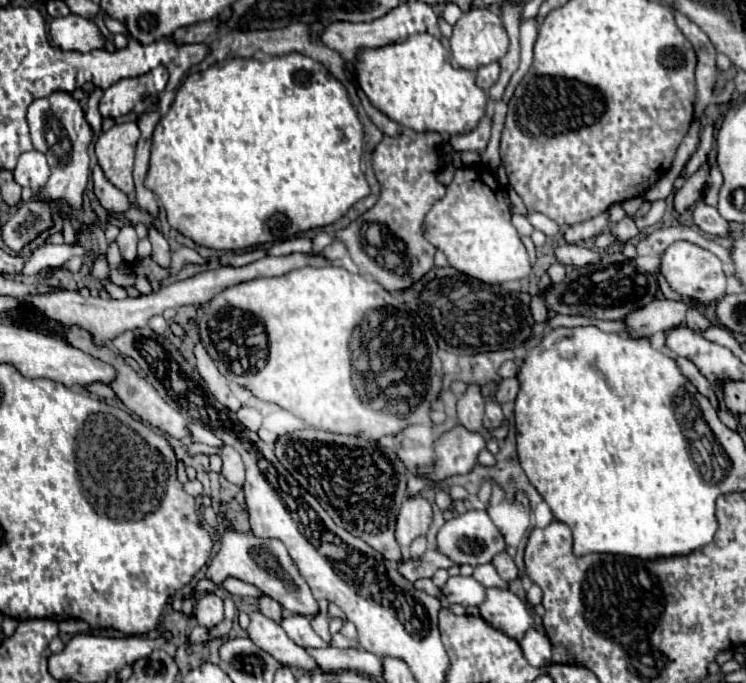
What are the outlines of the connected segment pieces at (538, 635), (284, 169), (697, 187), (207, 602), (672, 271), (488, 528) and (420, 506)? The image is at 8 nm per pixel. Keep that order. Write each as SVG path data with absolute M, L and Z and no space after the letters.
M528 629L524 639L520 641L520 647L524 651L524 657L534 667L546 667L552 663L552 647L544 631L540 629Z
M290 53L282 57L270 57L266 63L256 59L230 59L224 63L216 63L210 69L202 73L192 73L186 77L186 81L180 85L176 99L170 107L170 111L158 121L154 129L152 139L152 157L150 157L150 169L146 175L146 187L160 199L162 207L166 209L168 223L180 231L184 237L190 237L196 245L216 249L216 251L240 251L264 243L276 243L292 239L308 229L324 227L334 221L338 221L356 201L364 199L370 193L368 181L360 169L362 159L362 143L364 143L364 131L362 123L350 103L348 91L344 85L330 77L326 73L324 65L318 65L318 61L304 57L300 53Z
M708 163L702 165L686 183L682 189L678 189L674 193L674 211L676 213L684 213L690 205L694 205L706 187L706 179L708 179Z
M214 593L202 595L198 599L198 607L196 607L196 619L200 625L212 629L218 623L224 621L224 607L222 607L222 599L216 597Z
M676 241L674 245L670 245L664 251L664 255L662 255L662 275L666 277L668 285L676 293L680 293L682 297L696 299L704 293L706 279L704 279L702 273L714 273L714 301L720 299L726 293L726 273L724 273L722 261L714 253L710 253L708 249L702 249L694 243L688 243L688 241Z
M466 511L450 521L446 521L442 525L442 529L438 531L436 537L436 551L440 551L442 555L446 555L450 561L454 561L456 565L482 565L482 563L490 563L492 557L500 551L504 551L504 539L498 533L496 525L490 521L486 511Z
M412 495L402 503L396 521L396 541L410 545L418 535L426 535L432 525L432 507L422 495Z

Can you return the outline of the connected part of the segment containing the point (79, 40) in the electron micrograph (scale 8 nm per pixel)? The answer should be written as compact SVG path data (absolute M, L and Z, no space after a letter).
M66 15L58 17L50 23L50 37L56 47L62 51L92 51L104 45L104 37L100 35L96 23L80 17Z

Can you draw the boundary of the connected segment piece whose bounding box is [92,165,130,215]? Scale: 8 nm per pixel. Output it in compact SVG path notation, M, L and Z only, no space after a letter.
M98 165L92 169L92 181L94 181L94 193L96 193L98 201L100 201L100 205L110 215L126 213L130 209L130 201L128 201L126 193L122 193L114 185L110 185L110 181L106 181L106 177L104 177L104 173L102 173L102 169Z

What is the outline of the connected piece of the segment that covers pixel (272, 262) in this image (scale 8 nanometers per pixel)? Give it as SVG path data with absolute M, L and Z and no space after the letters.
M294 253L288 257L264 257L260 261L254 261L246 267L218 267L218 269L210 269L210 271L202 271L194 277L182 279L182 281L174 281L166 287L158 287L156 291L152 291L150 295L140 295L136 299L126 297L126 299L100 299L100 297L82 297L76 291L56 291L56 293L48 293L48 295L32 295L28 297L28 301L46 317L60 321L64 325L80 325L84 329L88 329L94 337L94 341L98 345L102 345L104 341L114 339L118 333L124 333L126 329L136 329L136 327L146 327L148 319L154 315L160 315L164 309L172 307L178 309L182 305L202 305L208 303L210 299L214 299L218 293L222 293L228 287L234 287L238 283L244 281L252 281L258 277L274 277L274 275L284 275L290 269L298 269L298 267L306 267L306 265L314 265L314 267L322 267L328 265L328 261L320 255L312 257L312 255L302 255L302 253Z

